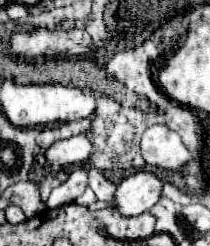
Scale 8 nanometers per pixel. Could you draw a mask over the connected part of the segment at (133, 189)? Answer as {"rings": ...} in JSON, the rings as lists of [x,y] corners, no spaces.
{"rings":[[[138,171],[122,179],[114,193],[114,205],[120,215],[132,217],[150,211],[158,201],[162,191],[162,181],[154,173]]]}

